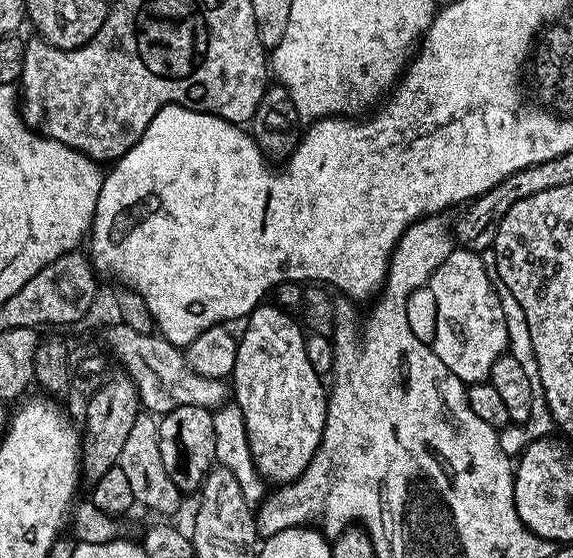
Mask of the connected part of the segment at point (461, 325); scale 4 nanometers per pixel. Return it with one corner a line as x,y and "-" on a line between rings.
454,248
453,252
443,259
443,263
429,277
427,293
433,296
433,305
437,308
437,326
433,329
431,348
443,363
460,380
476,383
488,378
491,367
497,357
506,356
509,348
507,339
507,319
503,319
503,303
497,294
494,278
489,277
480,252

